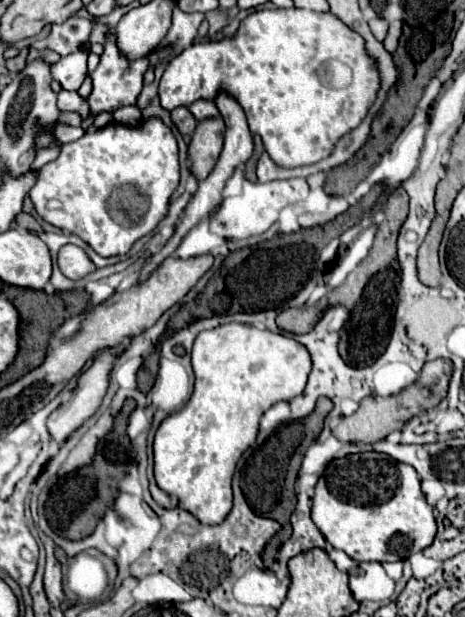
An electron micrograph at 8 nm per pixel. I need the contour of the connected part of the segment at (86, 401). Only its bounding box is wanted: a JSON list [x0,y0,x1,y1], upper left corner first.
[48,349,116,443]

